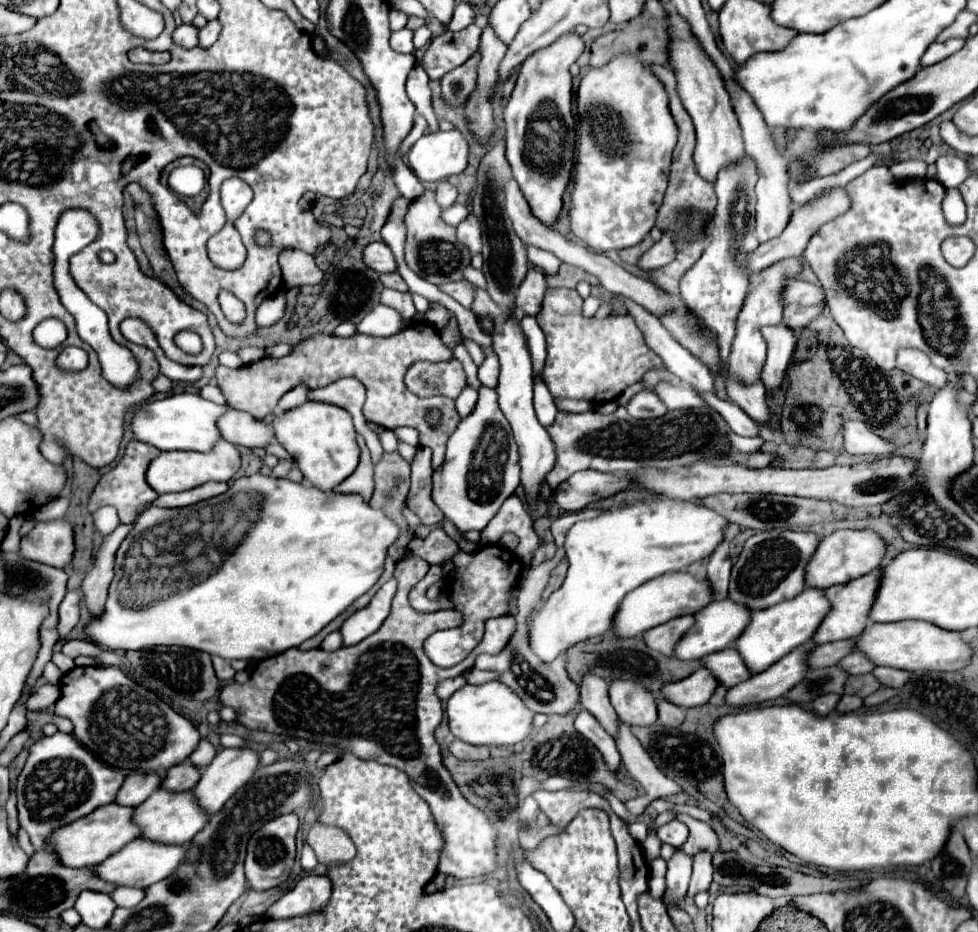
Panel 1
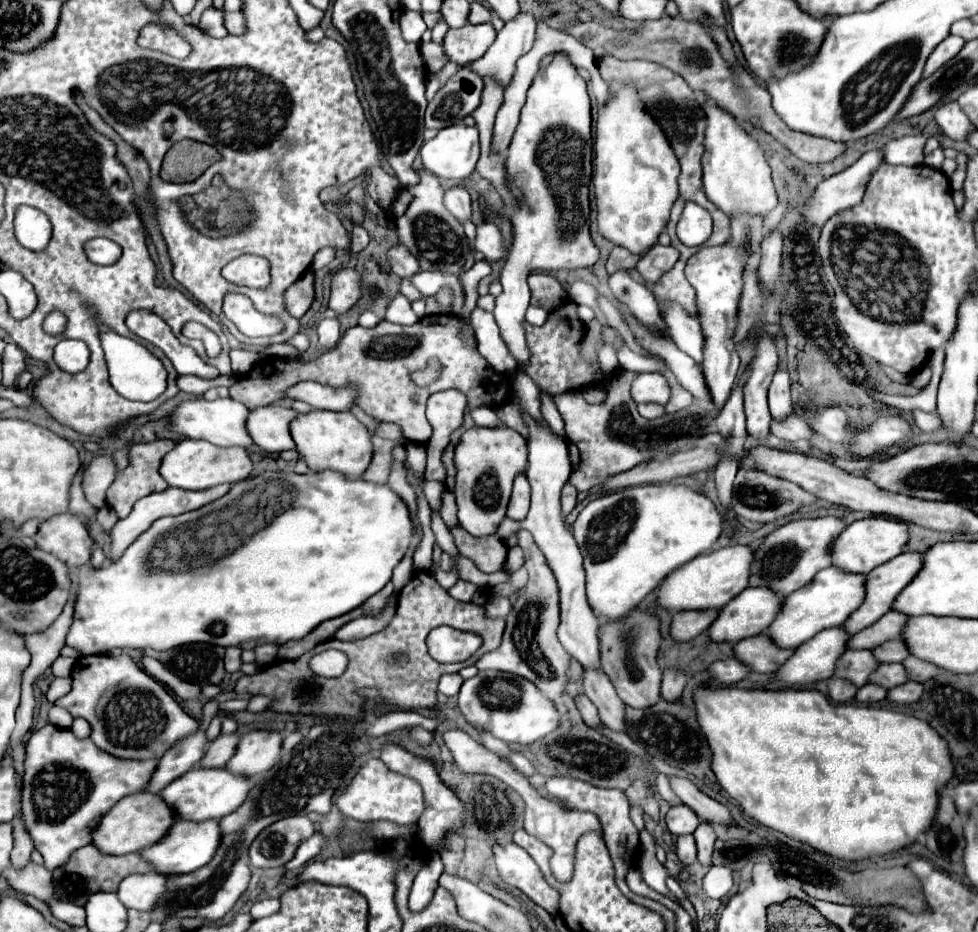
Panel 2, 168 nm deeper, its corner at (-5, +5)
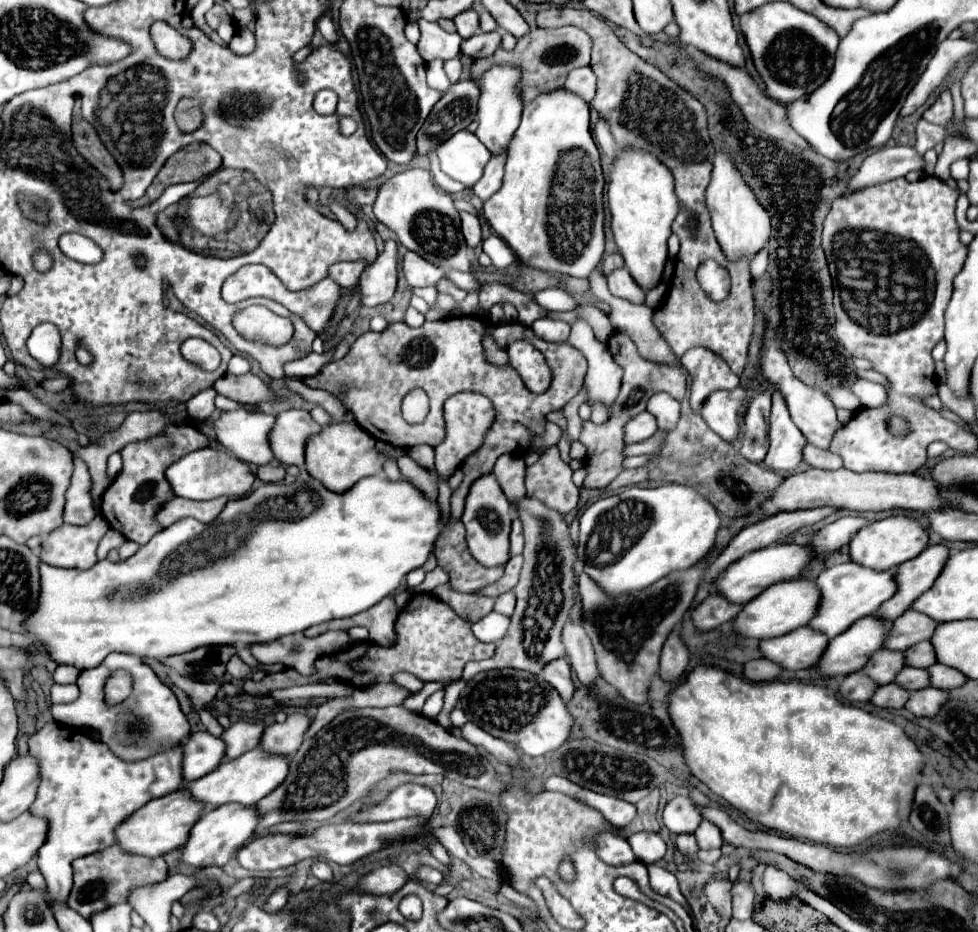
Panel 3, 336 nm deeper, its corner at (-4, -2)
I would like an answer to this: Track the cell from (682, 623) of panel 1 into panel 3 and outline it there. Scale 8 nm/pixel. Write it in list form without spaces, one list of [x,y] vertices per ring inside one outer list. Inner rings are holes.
[[[714,593],[714,595],[706,597],[702,603],[698,603],[696,607],[692,607],[688,611],[688,617],[692,619],[696,629],[712,631],[712,629],[718,629],[722,623],[732,621],[740,609],[742,609],[742,605],[728,603],[722,595]]]

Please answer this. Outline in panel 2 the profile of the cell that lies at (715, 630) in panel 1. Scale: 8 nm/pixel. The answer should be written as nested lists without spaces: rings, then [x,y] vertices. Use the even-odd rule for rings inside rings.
[[[767,586],[747,588],[745,592],[735,596],[735,600],[731,600],[723,610],[719,610],[719,616],[707,634],[715,642],[739,642],[743,638],[757,636],[771,626],[775,616],[781,612],[781,606],[783,606],[783,596],[773,592],[771,588],[767,588]]]

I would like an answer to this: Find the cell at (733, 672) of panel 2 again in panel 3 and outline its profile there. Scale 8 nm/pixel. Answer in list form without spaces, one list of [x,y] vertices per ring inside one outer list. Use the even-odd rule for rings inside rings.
[[[754,659],[754,661],[748,661],[742,665],[742,673],[748,681],[752,683],[760,683],[760,681],[772,681],[782,669],[768,661],[768,659]]]

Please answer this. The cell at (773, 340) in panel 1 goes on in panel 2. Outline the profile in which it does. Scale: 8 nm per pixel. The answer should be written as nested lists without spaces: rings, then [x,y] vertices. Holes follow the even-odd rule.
[[[777,370],[771,386],[769,386],[769,410],[773,420],[785,420],[793,414],[791,390],[789,390],[789,374],[785,370]]]

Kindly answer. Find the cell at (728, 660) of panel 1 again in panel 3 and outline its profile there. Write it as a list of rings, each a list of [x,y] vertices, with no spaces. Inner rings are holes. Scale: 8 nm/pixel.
[[[798,627],[782,637],[760,641],[760,653],[764,659],[778,663],[782,669],[798,671],[814,667],[822,655],[828,639],[810,627]]]

